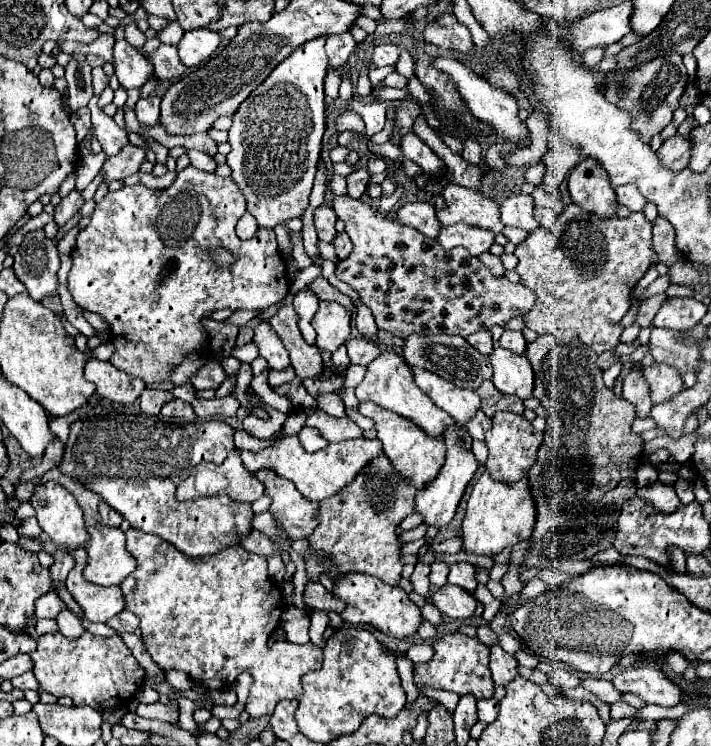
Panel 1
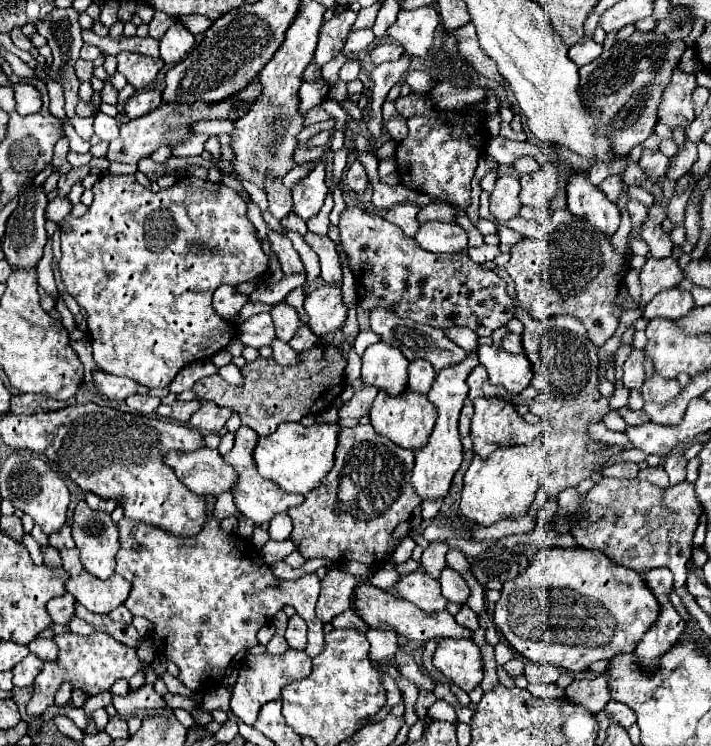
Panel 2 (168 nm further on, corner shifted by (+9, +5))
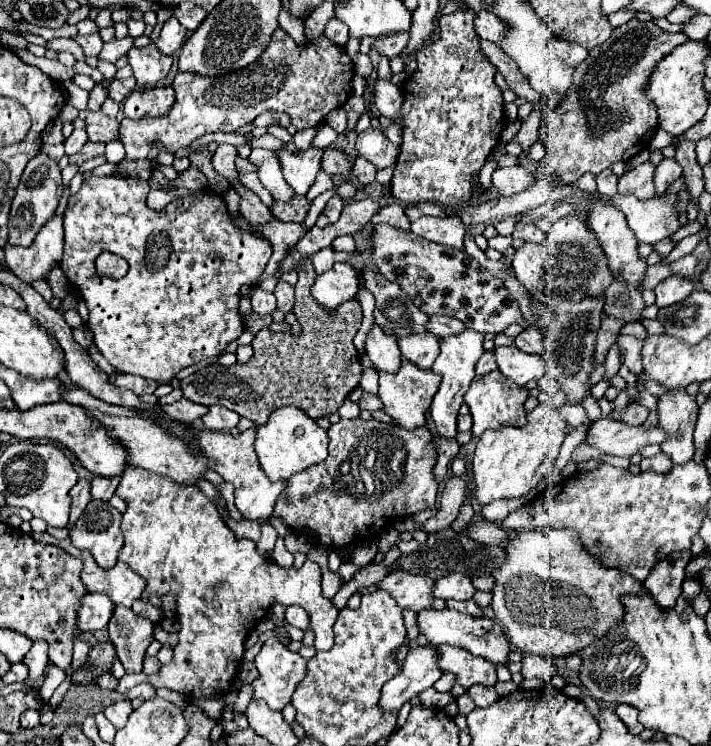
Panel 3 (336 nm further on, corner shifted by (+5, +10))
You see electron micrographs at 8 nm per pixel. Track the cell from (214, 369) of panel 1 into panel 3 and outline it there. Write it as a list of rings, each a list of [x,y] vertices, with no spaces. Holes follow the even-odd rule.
[[[301,259],[301,263],[297,265],[297,273],[299,273],[299,281],[295,285],[295,307],[293,313],[301,325],[301,335],[293,337],[289,333],[271,333],[267,327],[263,327],[255,339],[253,339],[253,357],[247,363],[235,363],[231,367],[223,367],[219,363],[209,365],[205,369],[199,369],[197,373],[189,375],[187,379],[181,381],[181,389],[183,389],[183,397],[193,401],[193,403],[201,403],[201,405],[223,405],[235,413],[239,413],[241,417],[251,419],[257,427],[263,425],[269,415],[285,405],[295,405],[301,407],[309,417],[317,419],[317,417],[329,417],[331,413],[335,413],[339,409],[339,405],[347,399],[347,395],[359,385],[361,381],[361,373],[363,373],[363,365],[359,361],[359,353],[353,347],[353,337],[361,325],[363,313],[361,313],[361,305],[359,301],[347,301],[343,303],[335,313],[327,313],[309,293],[317,273],[313,271],[309,259]]]

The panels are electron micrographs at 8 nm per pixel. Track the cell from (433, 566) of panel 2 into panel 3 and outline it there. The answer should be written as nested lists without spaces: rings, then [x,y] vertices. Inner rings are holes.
[[[449,477],[441,497],[439,513],[423,523],[423,531],[437,533],[437,531],[449,529],[455,517],[459,515],[459,507],[463,505],[463,501],[465,501],[465,481],[461,477]]]

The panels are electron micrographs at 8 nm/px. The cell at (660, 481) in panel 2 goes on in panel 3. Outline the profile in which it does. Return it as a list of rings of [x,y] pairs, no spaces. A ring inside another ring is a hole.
[[[659,453],[659,455],[655,455],[655,457],[641,459],[639,467],[641,467],[641,471],[653,471],[653,473],[659,473],[659,475],[663,475],[663,473],[671,471],[671,467],[673,467],[673,461],[671,461],[671,459],[669,459],[665,453]]]

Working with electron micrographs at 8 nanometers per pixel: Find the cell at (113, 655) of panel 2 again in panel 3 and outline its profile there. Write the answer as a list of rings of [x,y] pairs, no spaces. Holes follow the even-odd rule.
[[[27,709],[21,715],[21,727],[23,729],[35,729],[39,725],[39,711],[37,709]]]

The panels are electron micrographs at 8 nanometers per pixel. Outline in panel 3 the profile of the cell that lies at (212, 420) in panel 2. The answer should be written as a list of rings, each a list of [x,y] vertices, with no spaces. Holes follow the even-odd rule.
[[[221,405],[209,407],[209,411],[201,419],[203,427],[209,431],[229,431],[231,427],[237,425],[237,421],[239,421],[239,415],[227,407],[221,407]]]

